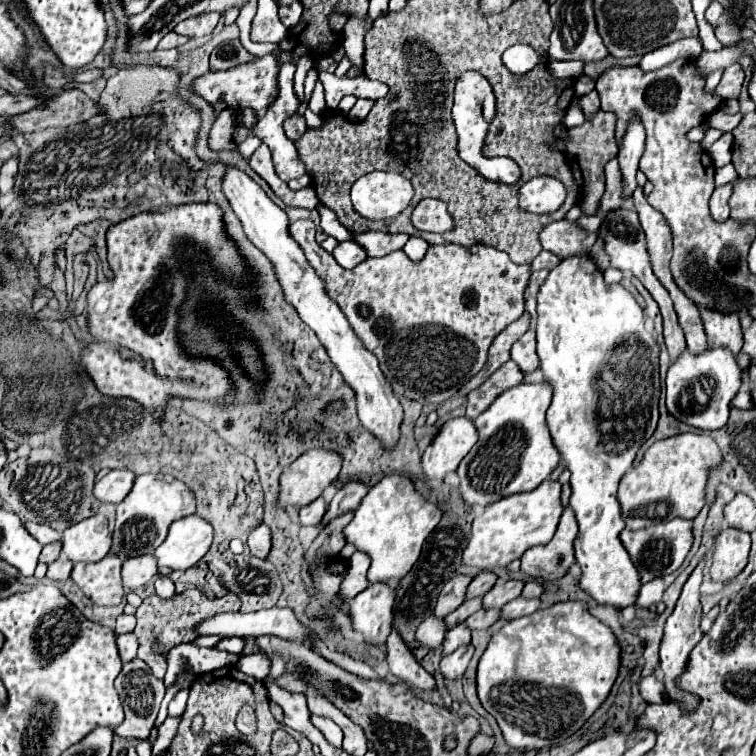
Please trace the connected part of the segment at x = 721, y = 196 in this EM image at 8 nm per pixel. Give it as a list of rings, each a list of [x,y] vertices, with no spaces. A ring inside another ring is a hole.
[[[723,184],[713,190],[713,196],[709,200],[711,206],[711,216],[716,222],[723,222],[730,216],[729,196],[731,196],[733,184]]]

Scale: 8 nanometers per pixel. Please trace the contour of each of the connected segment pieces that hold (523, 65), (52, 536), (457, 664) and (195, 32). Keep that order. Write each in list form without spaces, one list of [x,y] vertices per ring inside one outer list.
[[[515,44],[508,48],[502,56],[502,62],[511,73],[521,75],[535,68],[535,64],[545,62],[547,58],[539,58],[539,54],[531,47],[524,44]]]
[[[27,522],[25,528],[33,534],[33,538],[39,544],[51,544],[51,542],[59,542],[61,540],[61,534],[55,532],[53,528],[49,528],[49,526],[43,526],[43,524],[37,524],[37,522]]]
[[[467,644],[467,646],[459,646],[453,654],[441,658],[439,668],[441,668],[441,674],[445,676],[445,680],[463,678],[471,656],[473,656],[473,644]]]
[[[207,12],[207,14],[197,14],[193,18],[187,18],[183,22],[179,22],[175,26],[175,30],[179,34],[185,34],[185,36],[207,36],[213,32],[213,28],[217,26],[221,18],[221,12]]]

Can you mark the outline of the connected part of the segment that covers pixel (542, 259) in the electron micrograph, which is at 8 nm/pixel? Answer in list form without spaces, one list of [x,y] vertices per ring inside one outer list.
[[[541,250],[541,254],[531,262],[531,270],[543,270],[543,268],[553,270],[553,266],[557,266],[557,262],[559,262],[559,258],[555,254],[551,254],[547,250]]]

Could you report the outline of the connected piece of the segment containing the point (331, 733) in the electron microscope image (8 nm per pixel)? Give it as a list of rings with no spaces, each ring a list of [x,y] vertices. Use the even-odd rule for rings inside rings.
[[[311,716],[311,722],[325,734],[325,738],[327,738],[329,744],[341,746],[341,742],[343,742],[343,732],[341,732],[341,728],[339,728],[335,722],[331,722],[331,720],[327,720],[327,718],[321,718],[321,716]]]

